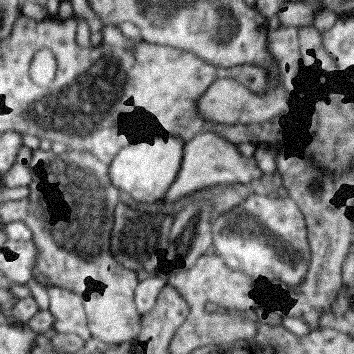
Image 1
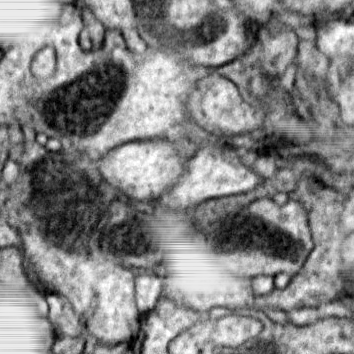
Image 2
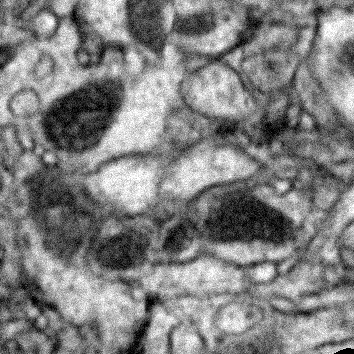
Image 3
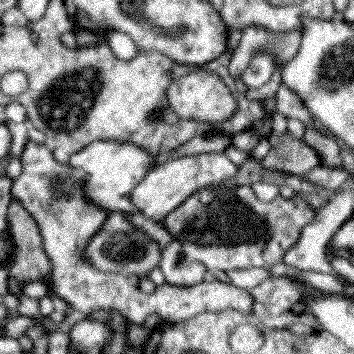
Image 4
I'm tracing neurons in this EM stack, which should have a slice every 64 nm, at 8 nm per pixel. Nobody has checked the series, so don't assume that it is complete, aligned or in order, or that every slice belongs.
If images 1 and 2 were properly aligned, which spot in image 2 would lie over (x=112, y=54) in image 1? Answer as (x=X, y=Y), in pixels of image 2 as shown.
(x=113, y=55)

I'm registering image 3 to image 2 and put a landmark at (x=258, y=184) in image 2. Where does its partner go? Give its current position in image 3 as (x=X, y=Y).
(x=260, y=171)

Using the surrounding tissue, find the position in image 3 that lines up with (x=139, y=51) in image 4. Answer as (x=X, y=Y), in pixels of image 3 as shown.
(x=149, y=71)

